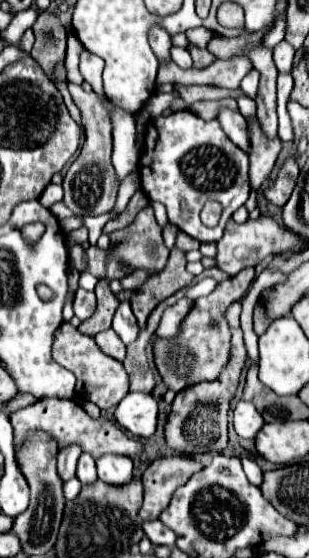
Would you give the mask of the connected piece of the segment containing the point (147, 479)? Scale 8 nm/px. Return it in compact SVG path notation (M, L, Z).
M159 457L143 473L145 499L139 511L141 519L157 519L169 505L177 487L185 485L193 473L201 471L203 463L193 457Z

